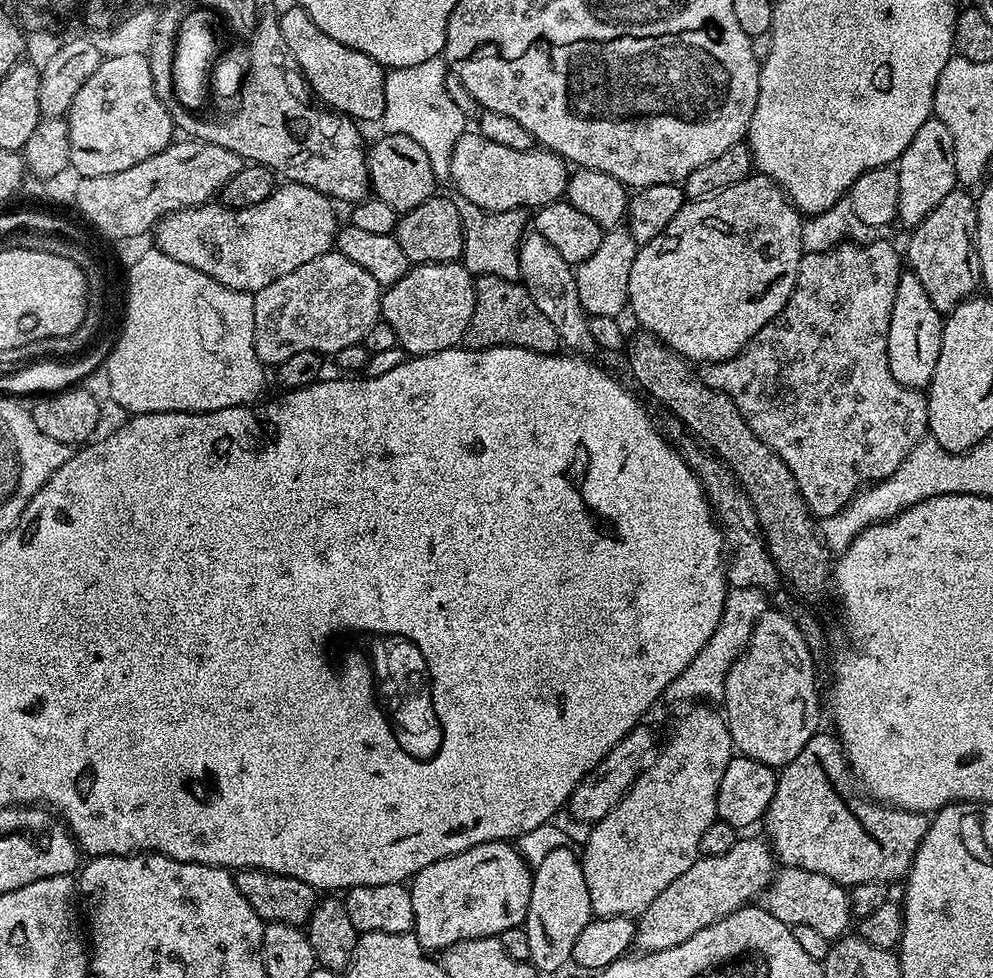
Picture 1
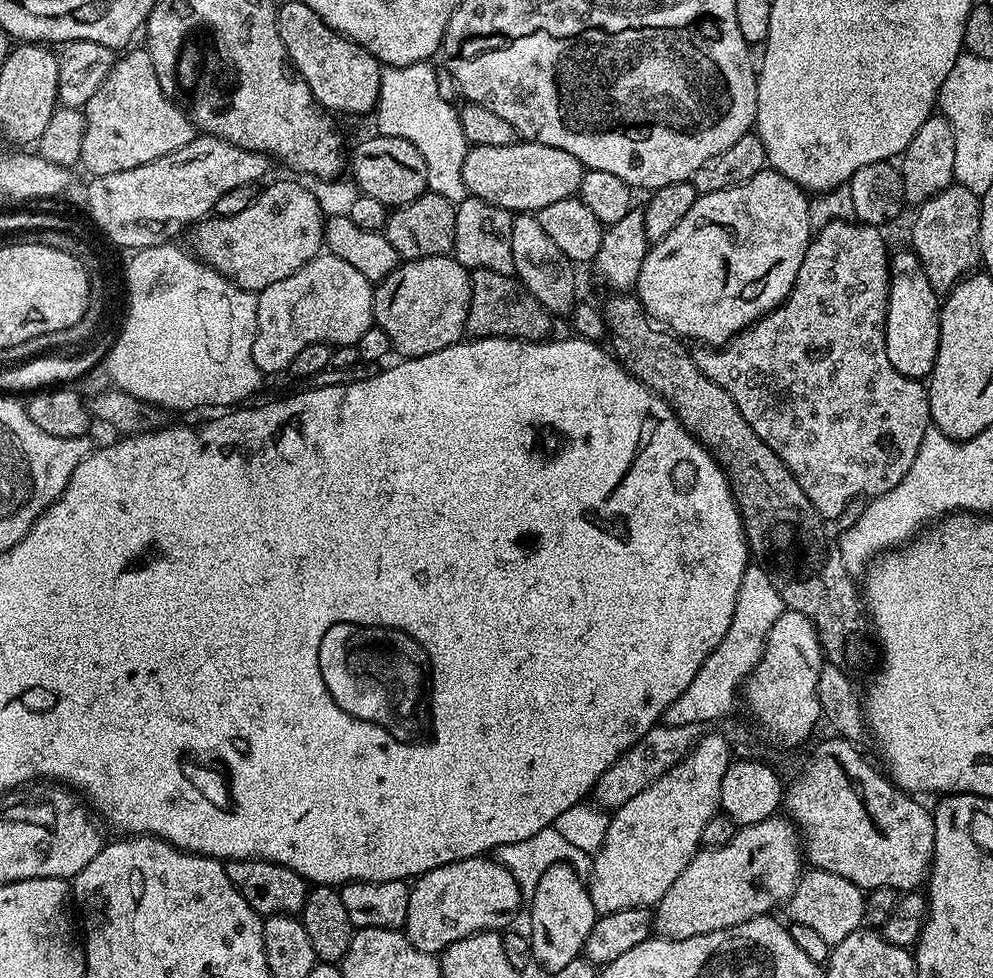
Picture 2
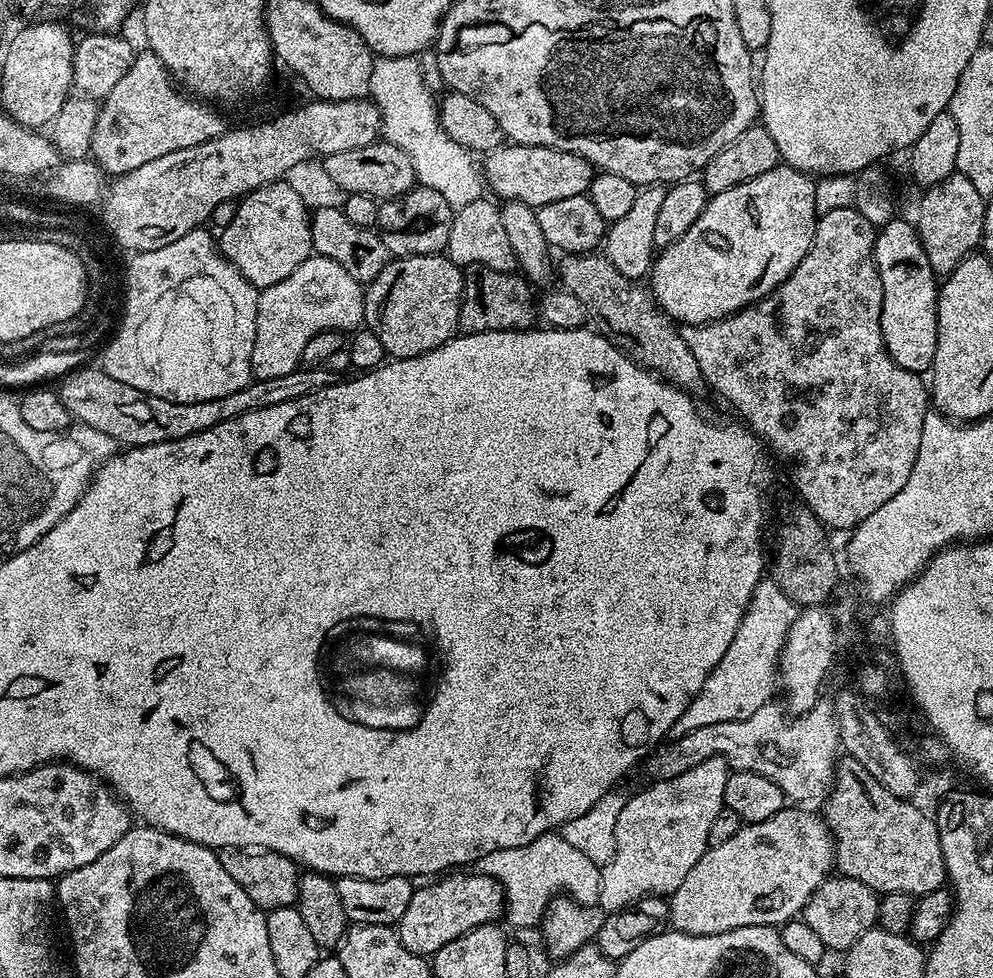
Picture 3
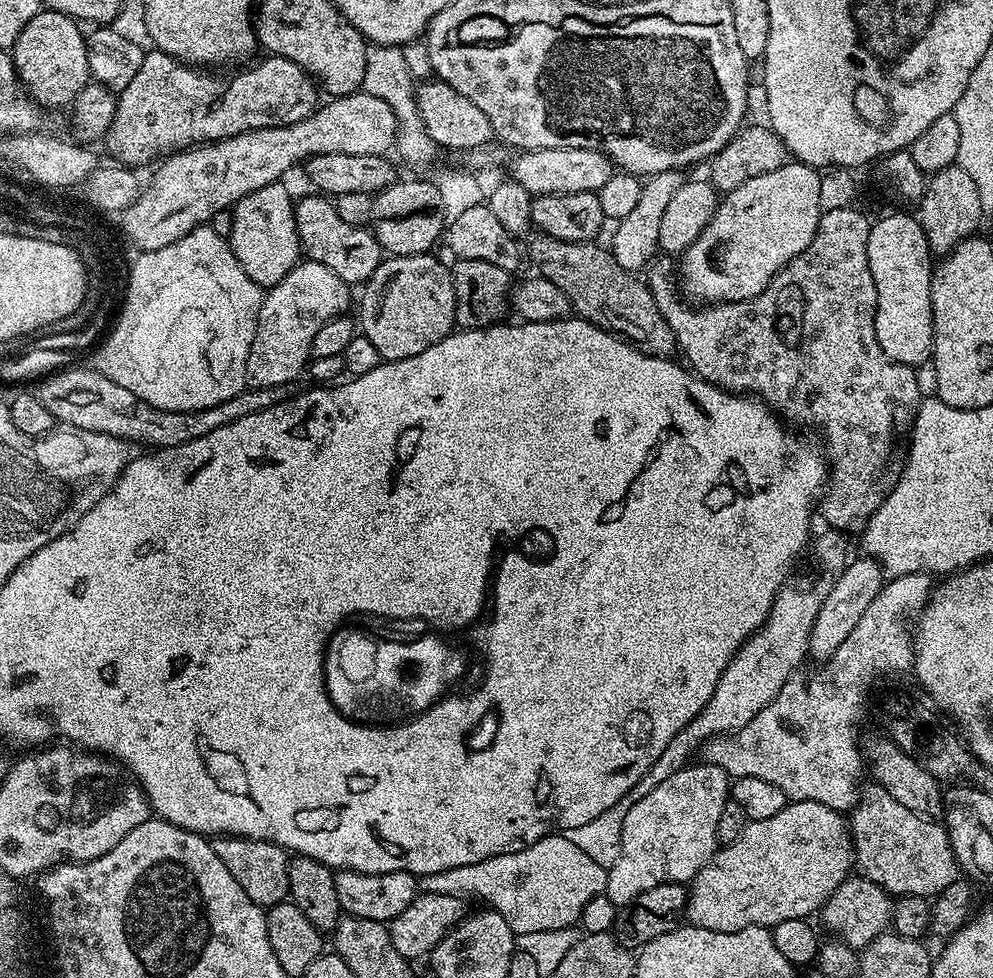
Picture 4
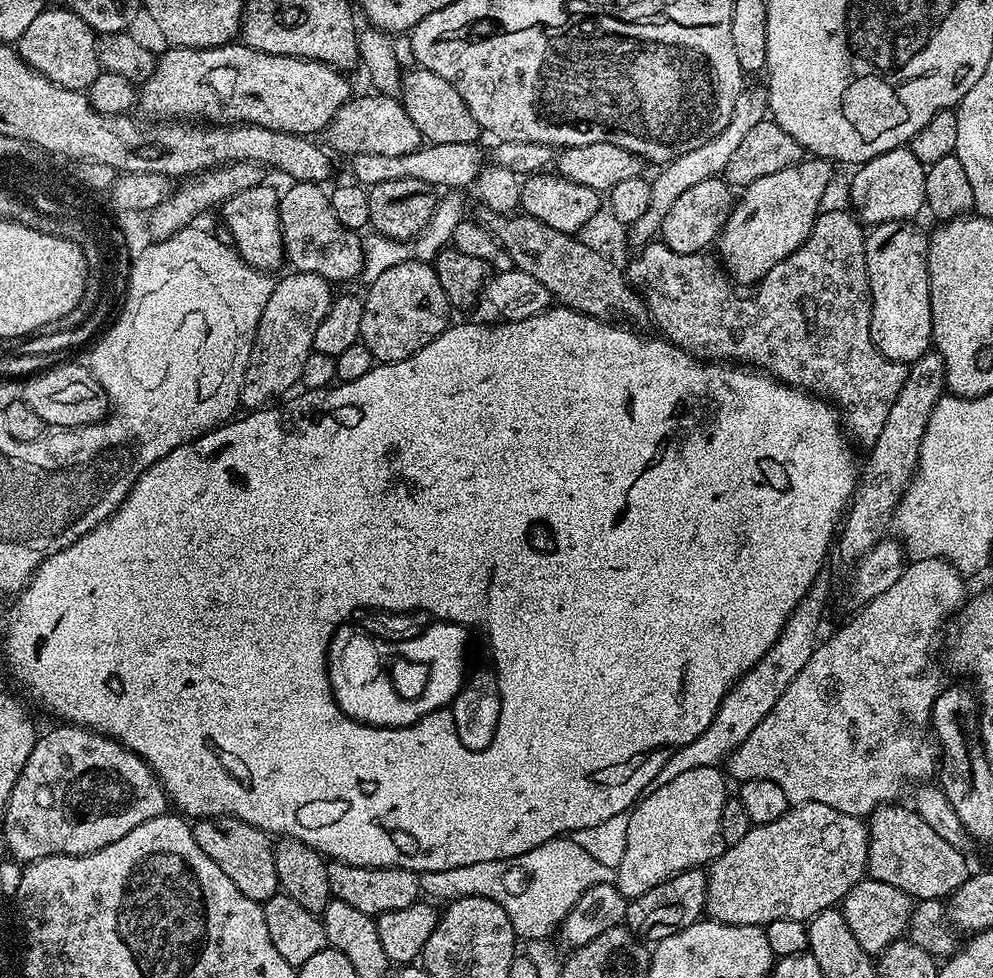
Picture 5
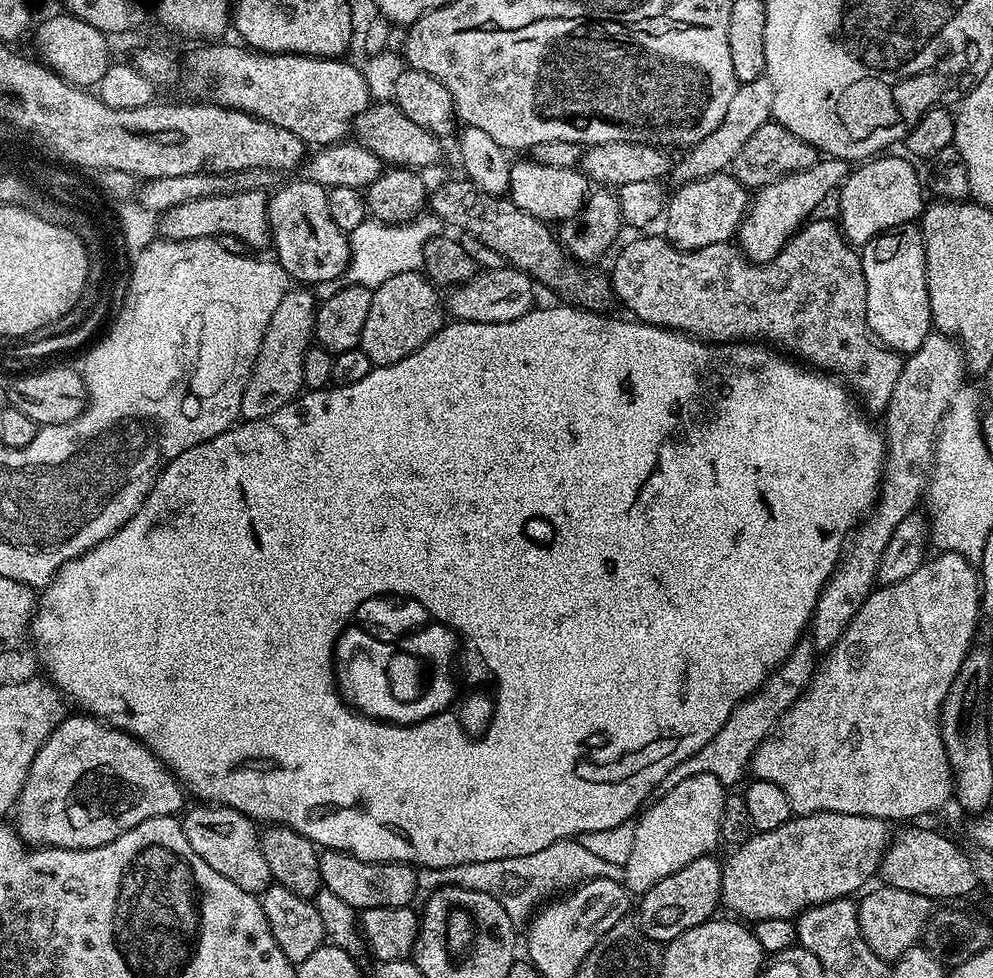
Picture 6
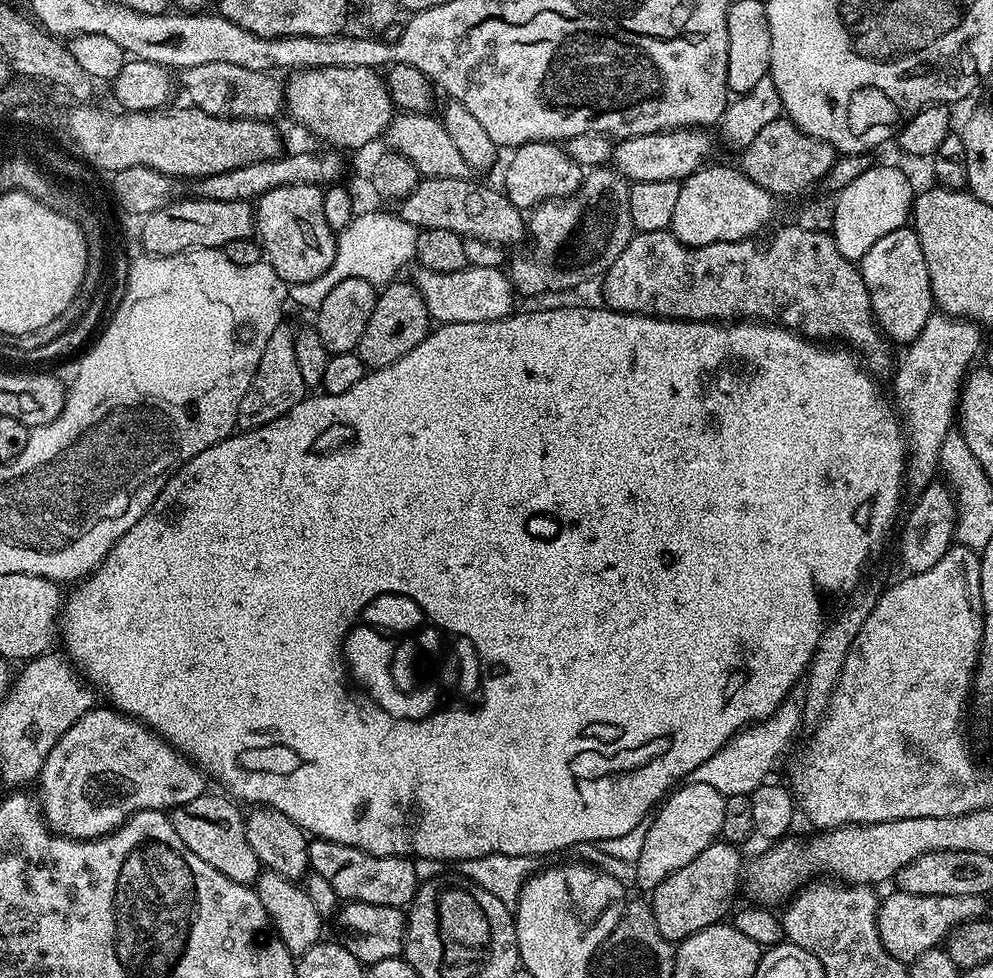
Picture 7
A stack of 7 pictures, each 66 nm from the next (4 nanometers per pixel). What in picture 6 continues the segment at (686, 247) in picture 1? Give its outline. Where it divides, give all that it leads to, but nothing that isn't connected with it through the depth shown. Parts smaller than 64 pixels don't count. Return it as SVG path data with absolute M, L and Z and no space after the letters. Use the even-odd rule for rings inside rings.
M820 158L814 166L810 166L801 172L795 172L790 176L783 176L780 180L770 182L767 186L759 189L751 197L748 210L744 213L744 221L740 223L738 233L738 247L745 256L754 264L769 264L775 256L788 245L788 240L795 232L800 231L802 225L811 217L812 211L826 198L828 192L835 192L843 184L850 171L847 160L835 158Z

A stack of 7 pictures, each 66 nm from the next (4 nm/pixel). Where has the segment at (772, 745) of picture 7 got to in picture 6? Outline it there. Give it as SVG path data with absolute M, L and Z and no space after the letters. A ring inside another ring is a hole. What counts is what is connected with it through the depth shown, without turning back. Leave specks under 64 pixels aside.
M802 638L796 643L796 649L785 658L783 664L768 677L763 688L759 692L751 695L748 699L739 704L730 714L726 726L722 726L698 754L686 758L664 779L663 787L670 789L678 782L690 778L694 774L714 774L725 786L732 786L743 778L744 772L749 771L752 763L752 756L756 752L756 747L775 729L780 723L781 716L792 707L792 704L799 698L803 689L812 683L814 673L818 668L818 649L811 639Z

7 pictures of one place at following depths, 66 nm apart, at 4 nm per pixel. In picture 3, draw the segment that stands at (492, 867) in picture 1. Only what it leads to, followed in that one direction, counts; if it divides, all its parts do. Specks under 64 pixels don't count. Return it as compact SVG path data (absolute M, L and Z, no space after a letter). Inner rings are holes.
M469 872L469 876L448 874L443 879L433 879L430 886L413 891L410 906L406 906L406 914L402 914L398 925L402 946L406 946L410 954L431 958L438 950L442 950L442 946L446 946L446 942L454 942L454 938L472 928L495 924L504 916L504 891L500 883L494 878L483 876L481 872Z

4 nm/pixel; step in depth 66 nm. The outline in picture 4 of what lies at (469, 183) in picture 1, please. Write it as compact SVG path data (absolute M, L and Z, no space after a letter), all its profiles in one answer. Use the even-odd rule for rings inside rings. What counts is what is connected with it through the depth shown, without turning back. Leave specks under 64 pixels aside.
M534 148L524 150L520 156L511 161L511 179L520 183L533 197L546 194L578 194L579 192L596 192L605 184L614 171L612 159L598 150L589 148Z

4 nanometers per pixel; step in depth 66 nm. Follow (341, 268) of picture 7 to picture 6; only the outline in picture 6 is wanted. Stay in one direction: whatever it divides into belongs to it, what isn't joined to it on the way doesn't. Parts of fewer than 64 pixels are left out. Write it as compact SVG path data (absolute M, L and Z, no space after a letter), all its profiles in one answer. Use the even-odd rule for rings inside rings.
M431 214L421 215L407 226L377 227L377 232L367 223L358 226L348 237L348 245L352 256L348 260L346 278L349 283L362 285L364 288L374 289L387 278L395 274L414 272L423 269L424 247L430 238L441 235L442 222Z

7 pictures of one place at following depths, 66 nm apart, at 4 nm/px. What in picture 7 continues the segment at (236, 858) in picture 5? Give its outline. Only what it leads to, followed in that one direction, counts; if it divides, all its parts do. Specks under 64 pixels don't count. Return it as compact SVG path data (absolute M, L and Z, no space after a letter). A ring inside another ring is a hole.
M205 794L194 798L194 802L186 802L182 806L171 809L172 825L178 838L182 838L182 842L186 842L186 846L190 846L190 850L194 850L194 854L202 858L202 862L214 866L218 874L226 874L230 882L255 885L257 878L260 877L262 865L258 854L254 854L246 838L245 813L239 812L235 808L237 805L227 795L219 795Z

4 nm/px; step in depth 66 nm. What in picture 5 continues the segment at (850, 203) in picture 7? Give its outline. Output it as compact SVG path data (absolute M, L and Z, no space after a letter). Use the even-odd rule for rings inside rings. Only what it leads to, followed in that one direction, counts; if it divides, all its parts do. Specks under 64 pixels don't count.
M911 147L895 148L859 165L850 176L851 207L865 225L875 226L895 220L912 220L926 205L926 166L914 158Z

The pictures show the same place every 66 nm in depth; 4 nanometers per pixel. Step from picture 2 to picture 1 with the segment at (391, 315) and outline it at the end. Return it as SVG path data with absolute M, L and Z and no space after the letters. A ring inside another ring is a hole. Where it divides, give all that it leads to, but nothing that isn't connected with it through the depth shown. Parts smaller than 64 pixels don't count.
M463 263L417 264L383 289L380 314L393 327L397 345L405 348L409 357L425 356L457 347L463 341L475 301L476 282Z

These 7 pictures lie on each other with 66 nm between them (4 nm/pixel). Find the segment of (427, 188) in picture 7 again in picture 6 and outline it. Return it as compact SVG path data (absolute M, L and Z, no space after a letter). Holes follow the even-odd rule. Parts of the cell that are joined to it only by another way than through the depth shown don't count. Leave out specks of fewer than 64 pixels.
M467 178L448 180L437 192L430 196L431 215L445 225L452 228L461 228L461 233L478 238L478 242L486 242L490 250L498 250L502 258L511 267L519 272L525 272L532 277L537 285L545 284L553 288L560 296L565 296L569 305L578 308L587 308L589 312L607 313L611 304L614 304L612 285L609 277L604 276L592 266L585 266L572 259L564 251L557 233L552 232L545 221L534 218L518 206L514 206L511 198L491 196L476 189Z

